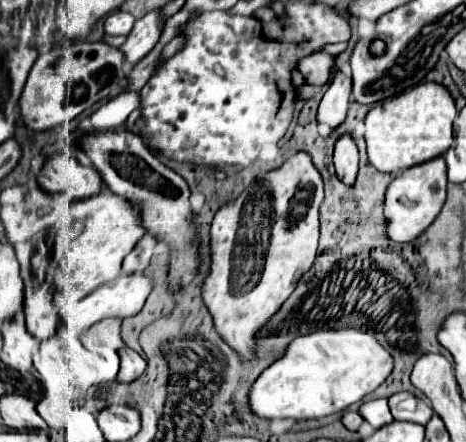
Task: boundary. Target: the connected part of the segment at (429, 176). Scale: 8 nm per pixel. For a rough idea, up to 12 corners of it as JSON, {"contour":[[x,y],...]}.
{"contour":[[442,158],[386,190],[388,238],[414,242],[446,202]]}

